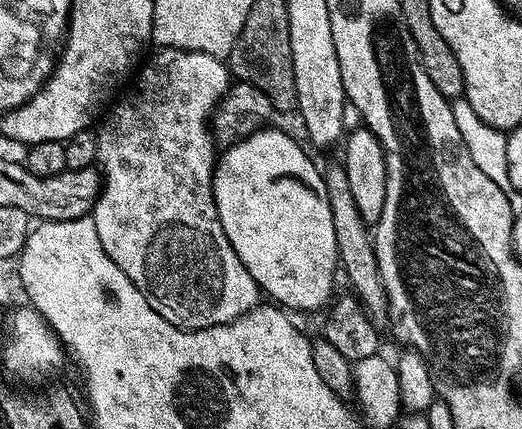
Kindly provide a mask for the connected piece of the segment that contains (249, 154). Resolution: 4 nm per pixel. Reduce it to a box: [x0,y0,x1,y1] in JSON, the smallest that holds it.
[214,127,341,313]

